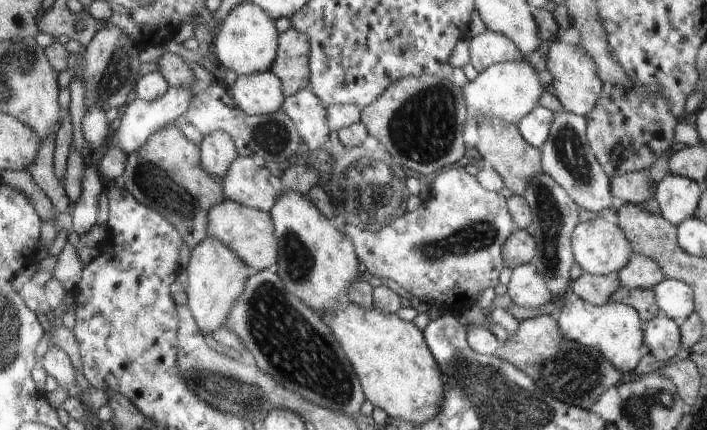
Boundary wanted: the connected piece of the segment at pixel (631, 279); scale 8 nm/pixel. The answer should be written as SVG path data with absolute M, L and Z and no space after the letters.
M633 254L633 260L618 273L622 287L629 289L651 289L665 279L660 266L652 258Z

